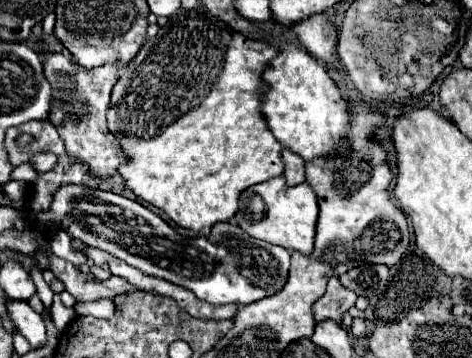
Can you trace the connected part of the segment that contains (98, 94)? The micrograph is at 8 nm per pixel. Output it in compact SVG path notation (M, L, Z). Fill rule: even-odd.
M53 53L45 57L45 75L53 87L53 111L49 121L65 141L67 153L85 161L93 177L115 177L117 167L125 163L125 157L121 155L117 137L107 129L107 111L111 105L111 89L119 77L119 67L103 65L93 71L85 71L83 67L77 67L69 57Z

